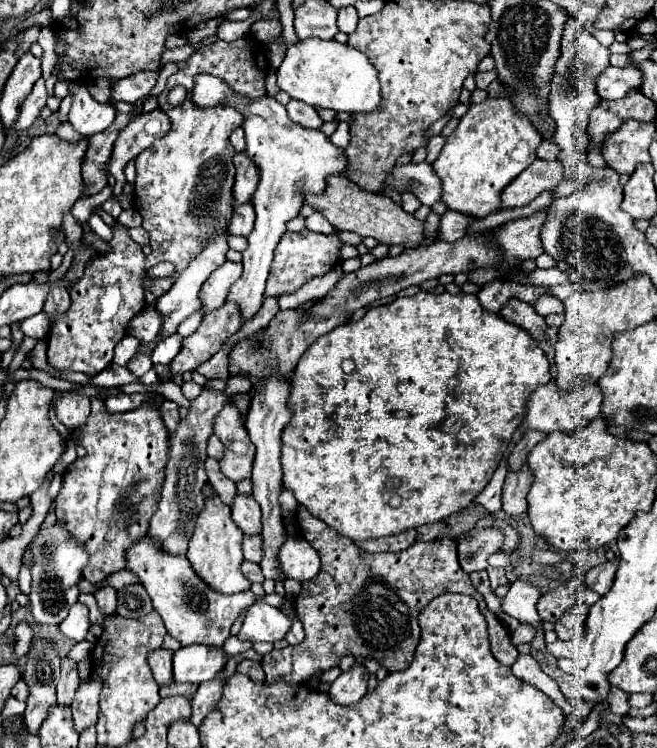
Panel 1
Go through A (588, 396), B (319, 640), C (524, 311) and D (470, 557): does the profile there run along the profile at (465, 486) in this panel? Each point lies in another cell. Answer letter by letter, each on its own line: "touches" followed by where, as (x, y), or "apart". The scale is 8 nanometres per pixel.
A: touches (529, 397)
B: touches (325, 523)
C: touches (518, 327)
D: apart

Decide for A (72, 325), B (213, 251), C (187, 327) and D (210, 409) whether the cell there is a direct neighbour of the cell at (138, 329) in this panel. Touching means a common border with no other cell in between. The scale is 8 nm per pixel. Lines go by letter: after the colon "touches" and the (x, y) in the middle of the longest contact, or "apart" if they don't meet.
A: touches (131, 319)
B: touches (160, 323)
C: apart
D: apart

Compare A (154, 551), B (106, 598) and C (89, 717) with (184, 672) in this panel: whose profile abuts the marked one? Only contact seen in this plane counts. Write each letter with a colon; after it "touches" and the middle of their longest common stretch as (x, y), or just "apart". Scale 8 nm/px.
A: touches (202, 644)
B: apart
C: apart

